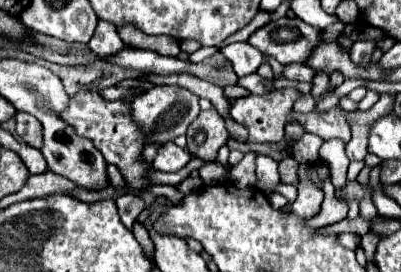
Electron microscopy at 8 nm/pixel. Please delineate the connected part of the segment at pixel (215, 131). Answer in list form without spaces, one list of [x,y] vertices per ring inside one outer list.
[[[201,111],[187,129],[185,151],[205,163],[215,161],[221,145],[227,143],[229,135],[223,117],[215,111]]]

